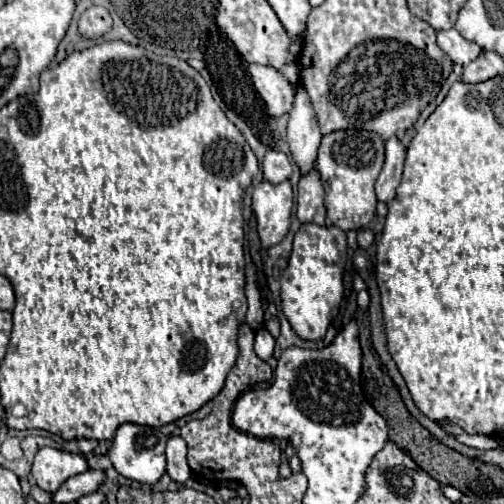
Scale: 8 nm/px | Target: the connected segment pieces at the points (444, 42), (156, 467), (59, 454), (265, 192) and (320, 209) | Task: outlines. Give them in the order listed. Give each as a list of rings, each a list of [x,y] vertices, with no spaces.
[[[456,29],[438,31],[438,47],[458,65],[466,65],[482,53],[482,49],[476,43],[464,39]]]
[[[124,423],[118,427],[118,431],[112,439],[112,445],[108,449],[108,457],[120,475],[134,479],[138,483],[152,485],[166,471],[164,447],[166,447],[166,435],[162,435],[158,429],[146,427],[146,425],[136,425],[136,423]]]
[[[42,447],[36,453],[32,465],[32,475],[38,487],[48,493],[56,493],[66,479],[80,475],[84,471],[88,471],[88,463],[82,455],[52,449],[52,447]]]
[[[262,181],[252,193],[252,213],[256,217],[256,229],[262,249],[280,243],[290,229],[294,193],[288,181],[272,185]]]
[[[310,169],[298,181],[298,207],[296,215],[302,223],[316,223],[322,225],[326,219],[326,205],[324,205],[324,185],[320,179],[318,169]]]

